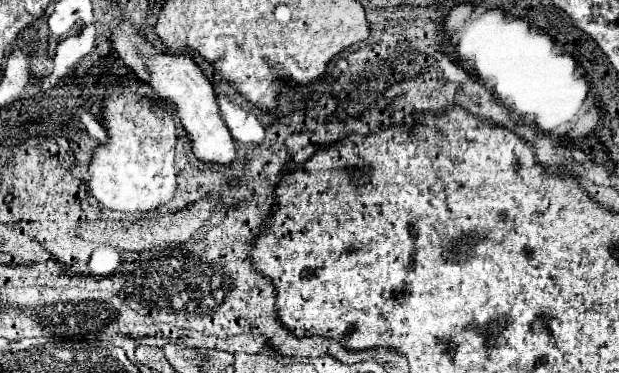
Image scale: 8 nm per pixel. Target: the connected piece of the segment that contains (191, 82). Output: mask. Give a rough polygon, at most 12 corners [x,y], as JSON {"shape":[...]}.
{"shape":[[122,21],[112,45],[174,109],[192,155],[230,167],[236,143],[190,55],[156,51]]}

